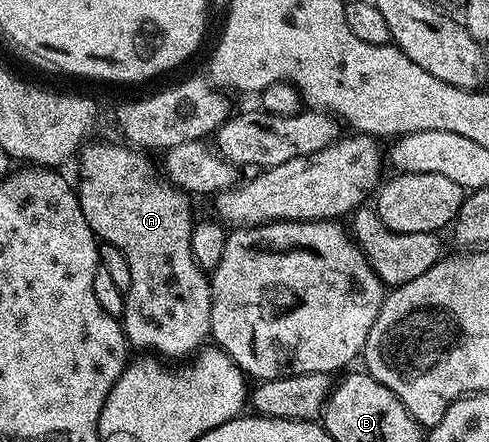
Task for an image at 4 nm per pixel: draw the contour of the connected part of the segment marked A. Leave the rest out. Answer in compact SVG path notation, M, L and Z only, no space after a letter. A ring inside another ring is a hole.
M124 142L92 143L85 143L78 156L80 168L84 171L84 177L78 183L78 195L82 214L86 214L86 222L92 233L103 243L118 246L118 250L126 254L126 262L130 262L132 284L124 293L122 317L125 337L133 349L140 348L136 350L143 350L169 361L176 360L179 356L191 357L205 347L212 334L212 286L209 277L198 266L194 250L190 250L194 217L192 204L188 201L191 200L189 193L181 192L161 175L157 165L156 168L152 165L152 160L148 157L151 155Z

